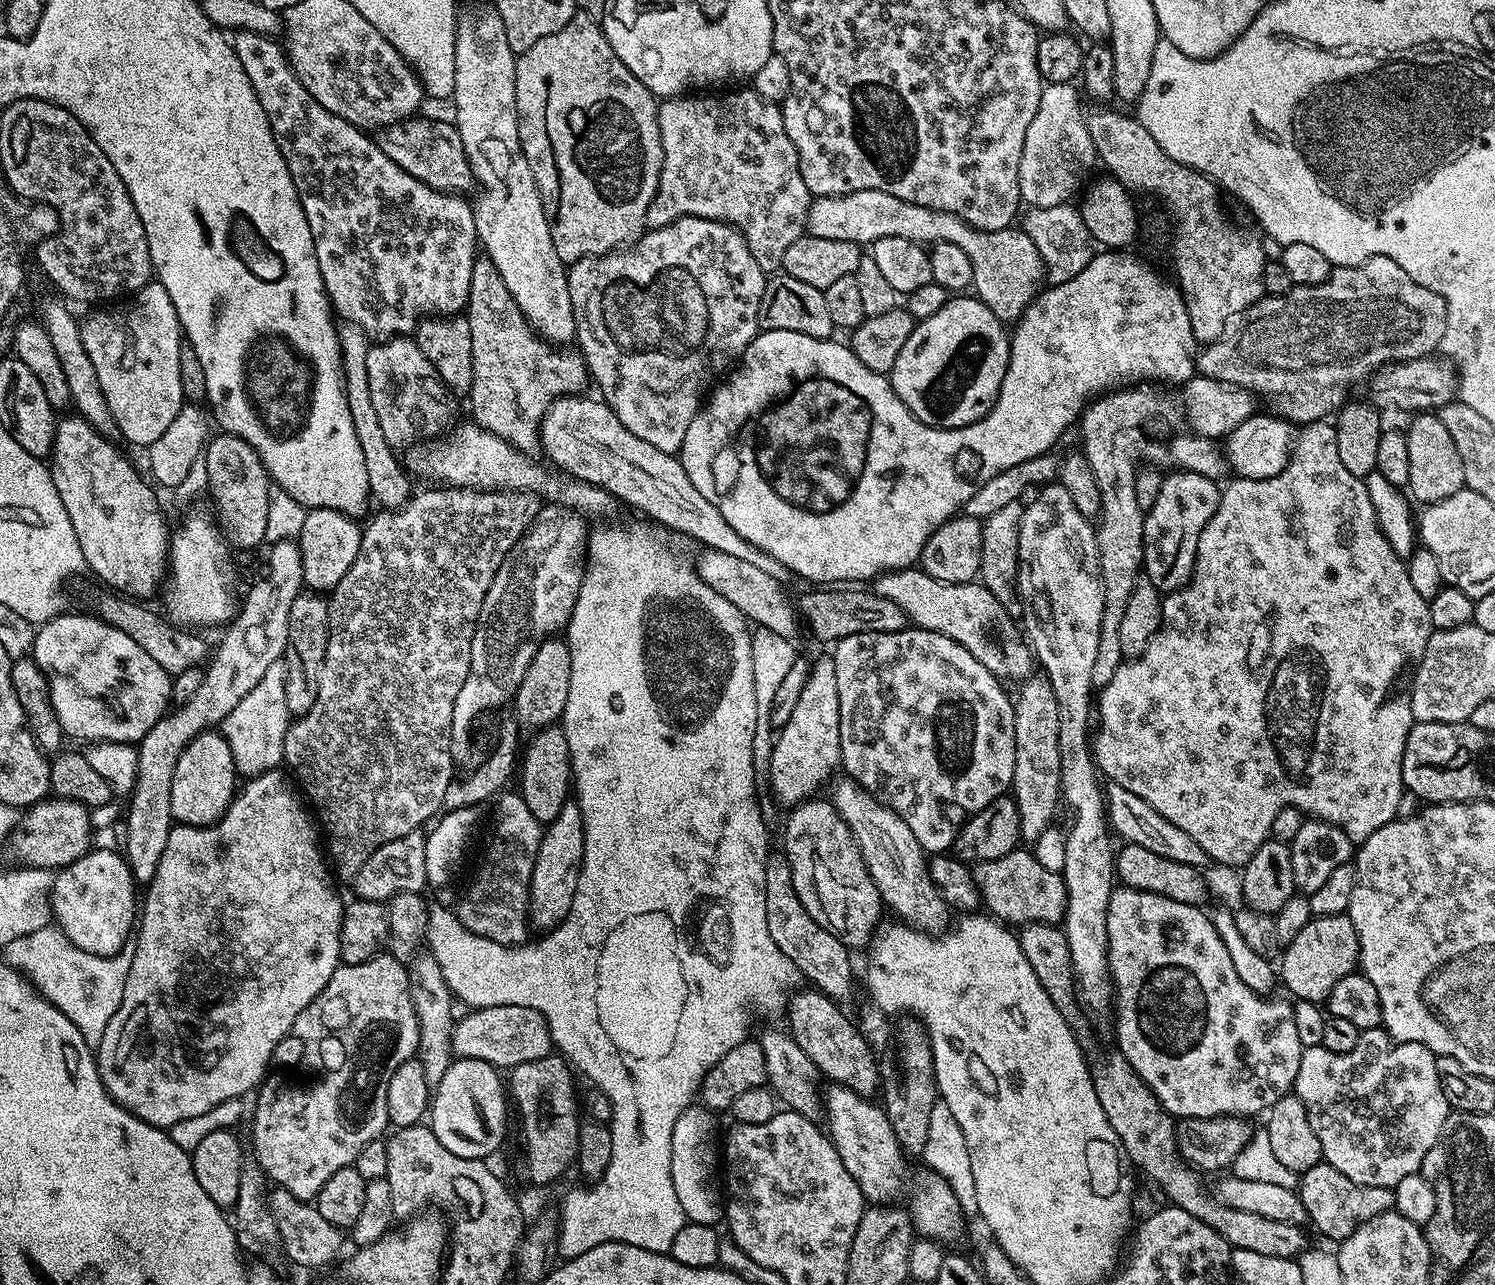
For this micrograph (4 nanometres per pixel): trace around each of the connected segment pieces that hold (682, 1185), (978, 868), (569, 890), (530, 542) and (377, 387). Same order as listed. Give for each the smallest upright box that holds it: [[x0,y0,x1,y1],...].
[[670,1106,726,1226],[972,850,1066,926],[528,802,586,930],[450,503,590,761],[366,338,452,450]]

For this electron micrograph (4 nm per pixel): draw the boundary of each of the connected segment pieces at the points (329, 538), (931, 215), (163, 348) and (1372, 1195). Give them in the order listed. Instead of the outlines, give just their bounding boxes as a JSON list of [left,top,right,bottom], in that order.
[[298,508,362,594],[806,190,1045,322],[80,282,186,446],[1298,1162,1394,1242]]

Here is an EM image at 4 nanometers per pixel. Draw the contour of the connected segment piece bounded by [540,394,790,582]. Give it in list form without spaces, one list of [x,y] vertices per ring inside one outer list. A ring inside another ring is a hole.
[[[588,394],[561,396],[548,407],[540,424],[540,447],[543,455],[548,455],[559,471],[606,490],[619,503],[621,500],[645,512],[649,521],[665,529],[682,532],[704,544],[705,549],[742,558],[775,580],[784,582],[789,579],[788,568],[778,562],[778,558],[772,558],[766,550],[758,550],[758,546],[746,542],[746,538],[742,538],[742,534],[738,534],[738,530],[722,518],[718,506],[706,502],[706,498],[698,494],[698,486],[690,482],[676,456],[666,454],[650,446],[650,442],[642,442],[642,438],[630,434],[630,430],[618,422],[612,407],[603,399],[595,399],[591,400]]]

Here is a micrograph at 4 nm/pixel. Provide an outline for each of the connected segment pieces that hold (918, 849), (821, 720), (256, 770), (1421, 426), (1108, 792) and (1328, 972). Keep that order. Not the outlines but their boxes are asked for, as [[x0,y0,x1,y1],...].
[[830,779,950,934],[770,654,840,806],[222,660,290,778],[1406,414,1465,506],[1102,783,1206,869],[1278,914,1359,1004]]

